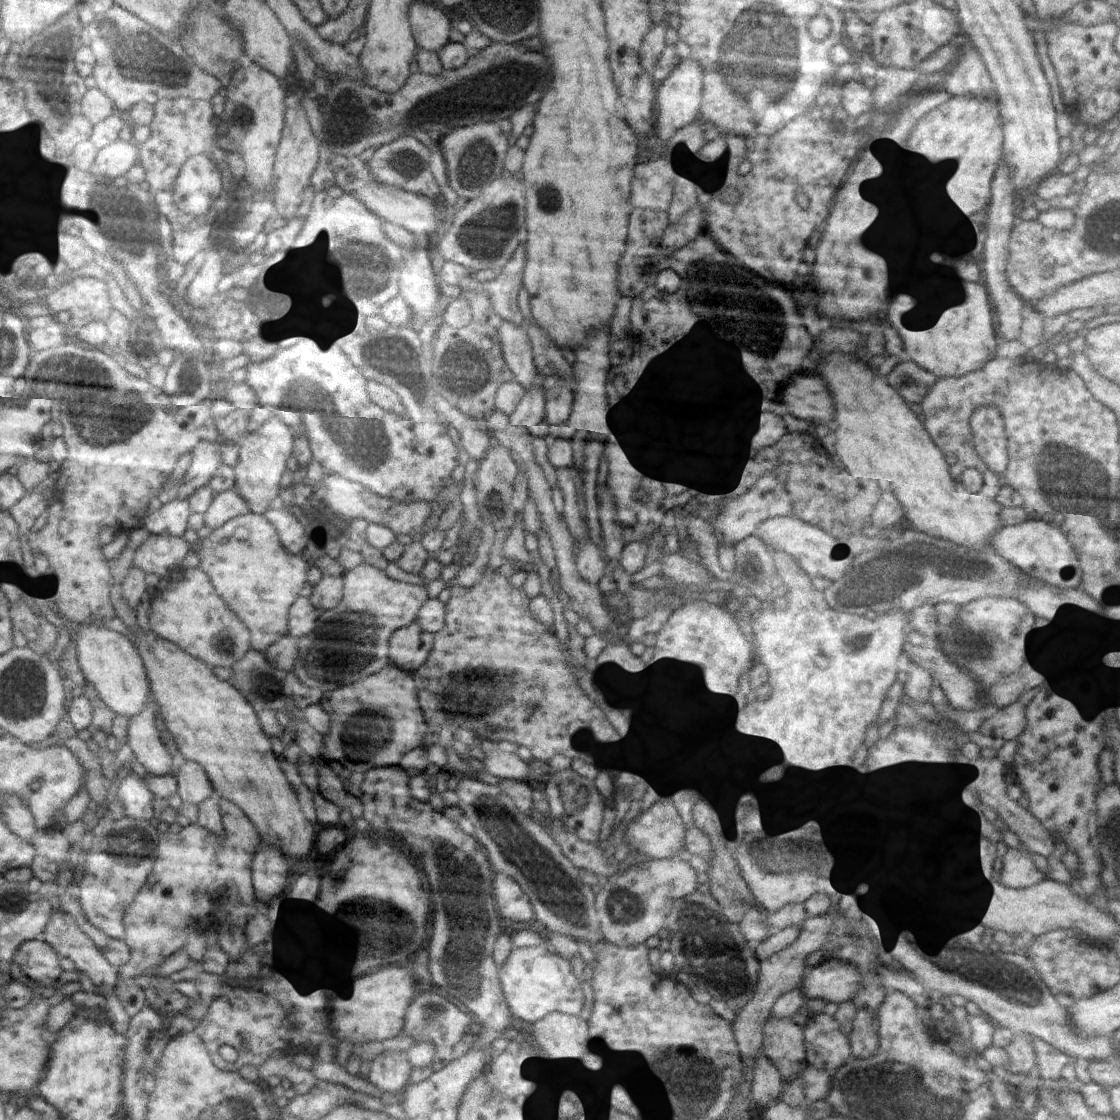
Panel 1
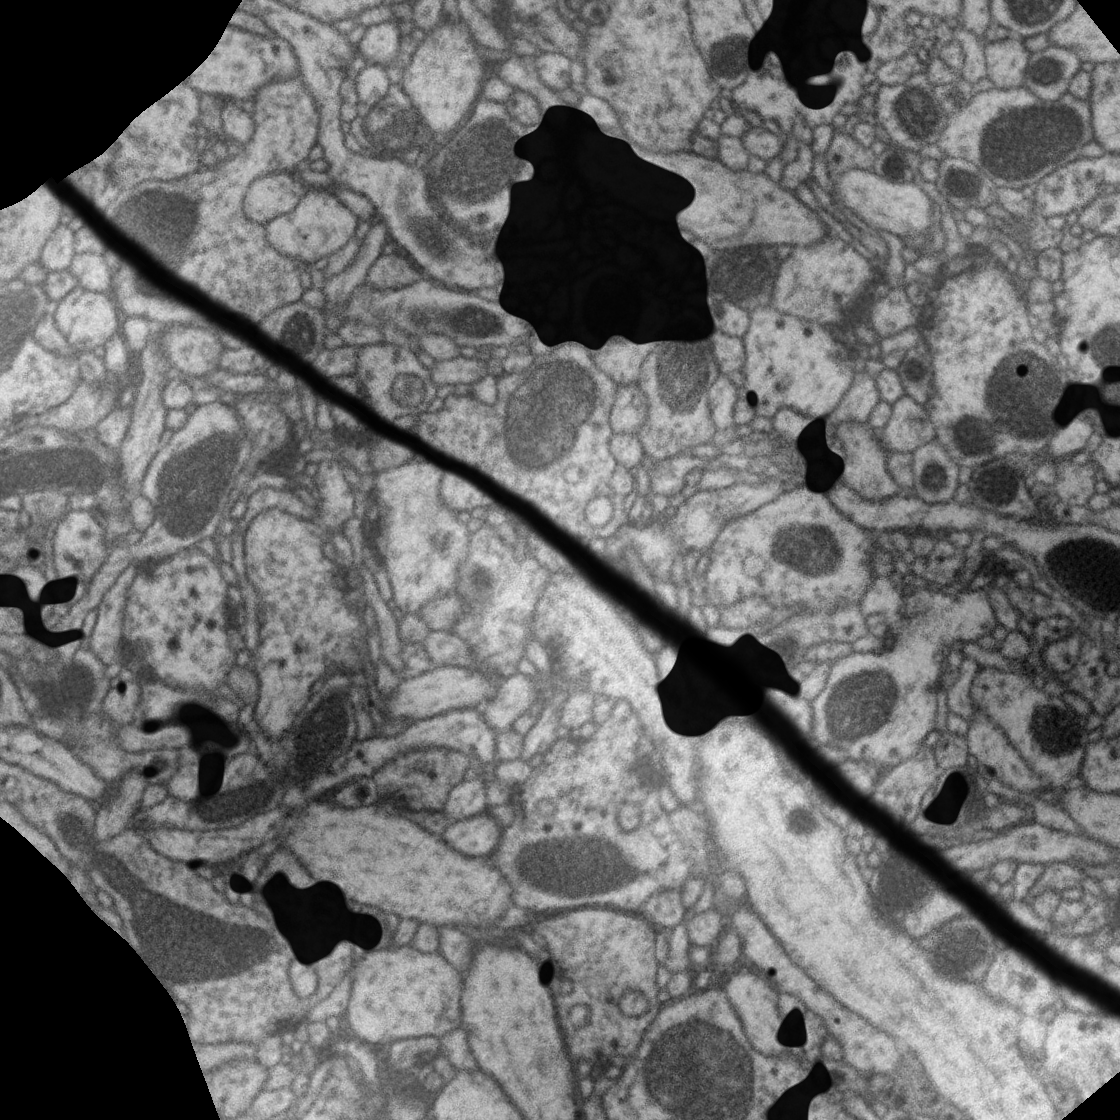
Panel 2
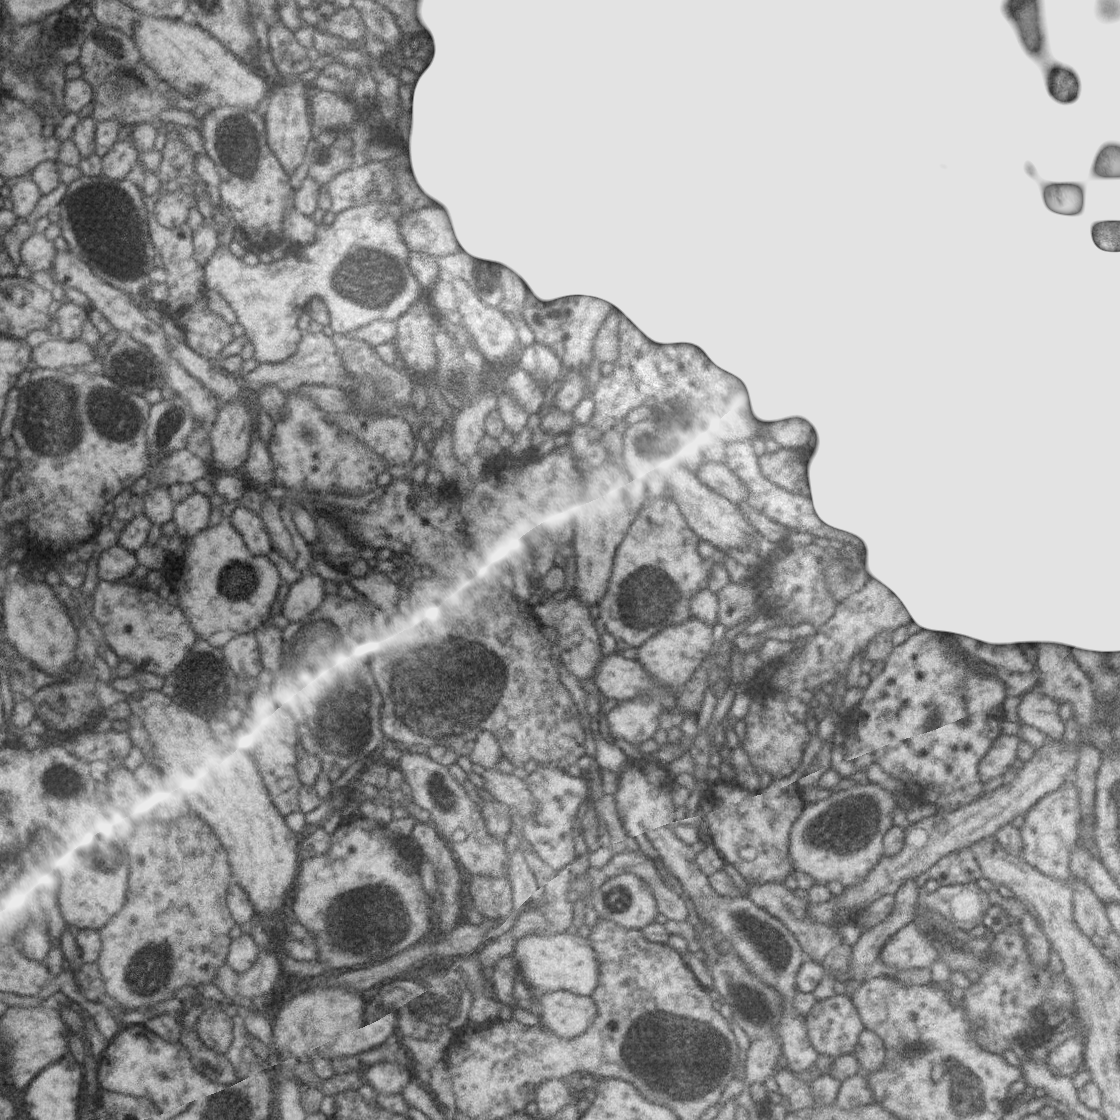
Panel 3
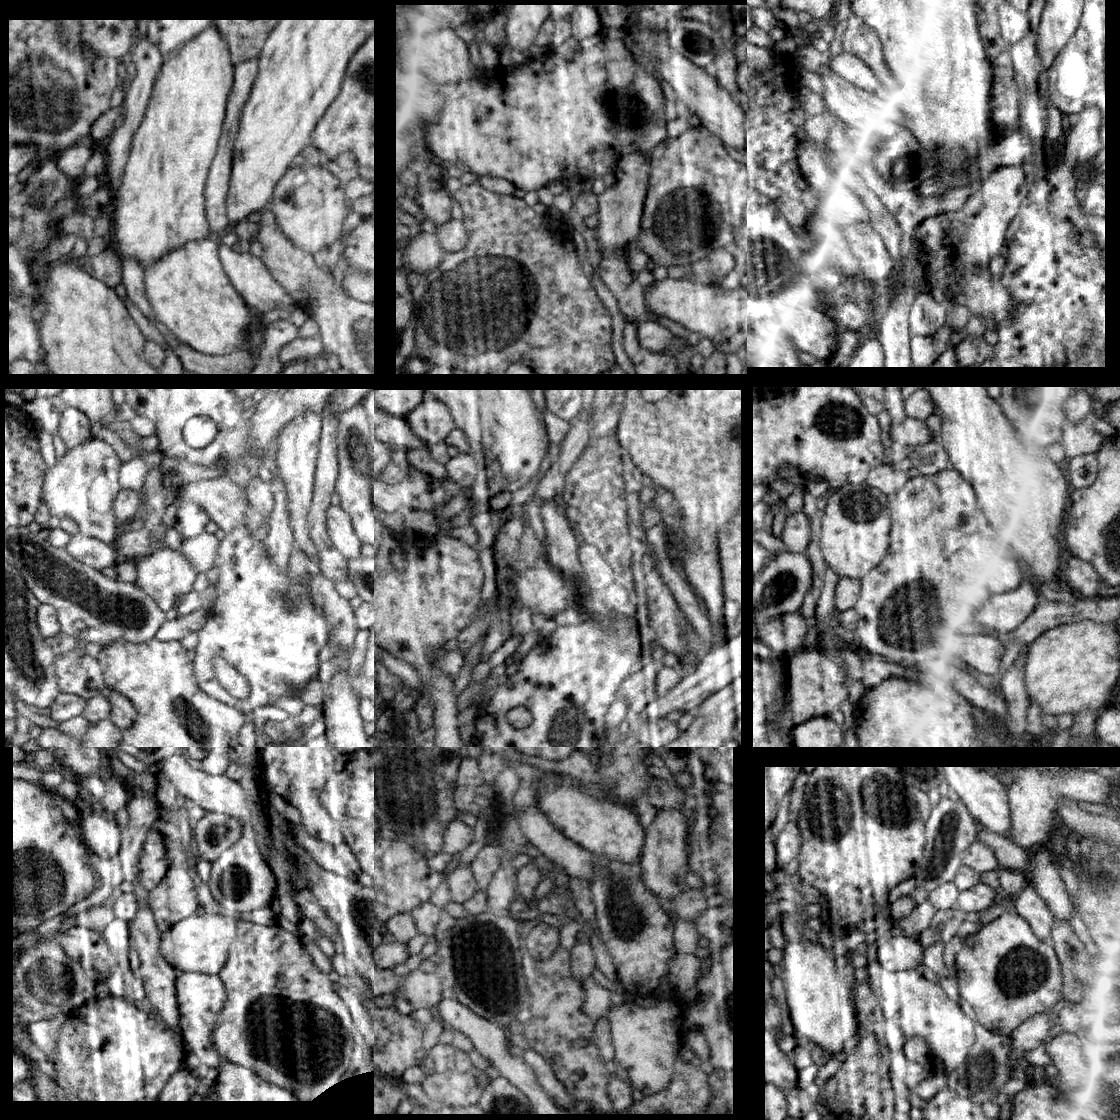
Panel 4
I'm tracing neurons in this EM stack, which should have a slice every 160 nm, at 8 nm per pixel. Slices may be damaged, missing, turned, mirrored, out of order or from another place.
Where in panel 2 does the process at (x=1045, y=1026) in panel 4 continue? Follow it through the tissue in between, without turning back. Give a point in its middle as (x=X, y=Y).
(x=731, y=320)

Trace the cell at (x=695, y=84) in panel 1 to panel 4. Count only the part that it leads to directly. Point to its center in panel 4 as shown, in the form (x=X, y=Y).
(x=1063, y=11)

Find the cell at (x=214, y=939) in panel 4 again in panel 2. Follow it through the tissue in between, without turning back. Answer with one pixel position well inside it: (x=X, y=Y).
(x=321, y=224)

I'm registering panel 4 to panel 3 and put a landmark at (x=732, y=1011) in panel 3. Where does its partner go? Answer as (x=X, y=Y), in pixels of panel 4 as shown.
(x=352, y=994)

